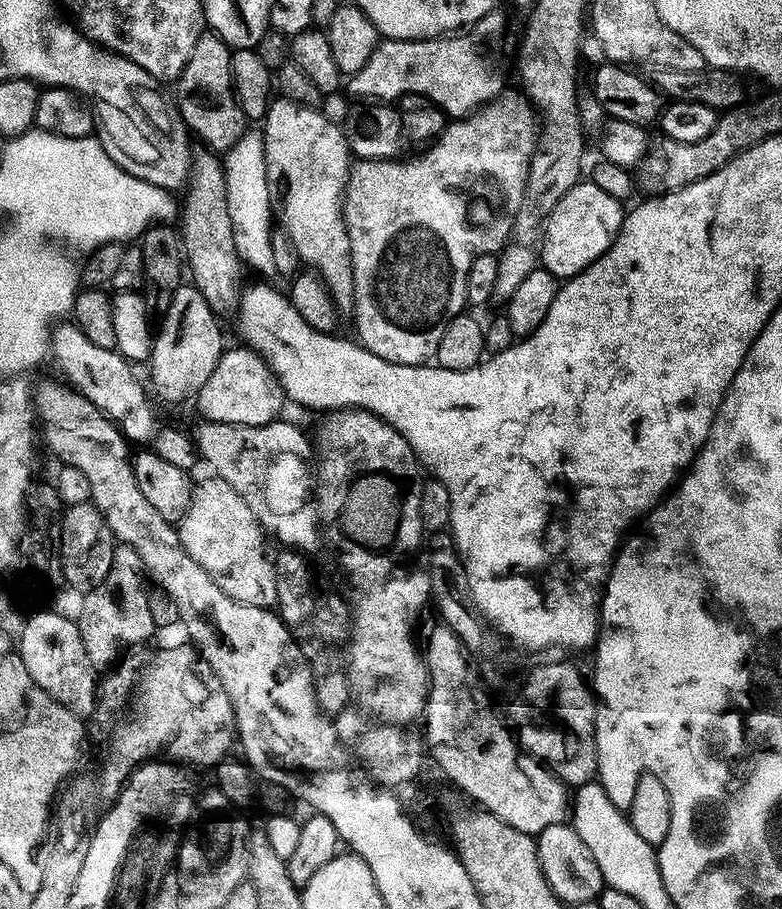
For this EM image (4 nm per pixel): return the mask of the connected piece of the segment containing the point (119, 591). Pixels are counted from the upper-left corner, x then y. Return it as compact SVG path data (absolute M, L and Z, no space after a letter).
M117 547L114 566L106 582L87 593L83 600L78 623L82 630L82 642L86 642L86 654L90 654L90 662L97 670L111 669L111 664L127 648L136 648L152 635L157 635L158 629L150 614L150 577L138 550L134 548Z

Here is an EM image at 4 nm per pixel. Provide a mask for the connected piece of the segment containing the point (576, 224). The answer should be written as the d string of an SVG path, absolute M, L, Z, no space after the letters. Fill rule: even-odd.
M577 184L566 198L562 198L562 202L558 202L558 210L554 210L550 218L542 267L554 274L557 280L567 282L581 276L590 265L597 264L612 249L612 243L624 225L626 212L620 208L623 208L621 201L598 190L596 184Z

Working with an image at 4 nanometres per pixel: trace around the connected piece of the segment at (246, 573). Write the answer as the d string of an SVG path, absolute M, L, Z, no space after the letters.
M219 478L204 480L192 489L192 501L186 518L178 525L180 541L186 546L186 554L218 582L218 586L234 602L254 606L255 608L277 607L281 585L276 576L273 557L268 557L268 548L264 545L266 533L254 510L230 486L230 482Z

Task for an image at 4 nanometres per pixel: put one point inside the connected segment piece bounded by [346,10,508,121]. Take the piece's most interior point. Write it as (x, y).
(461, 74)

